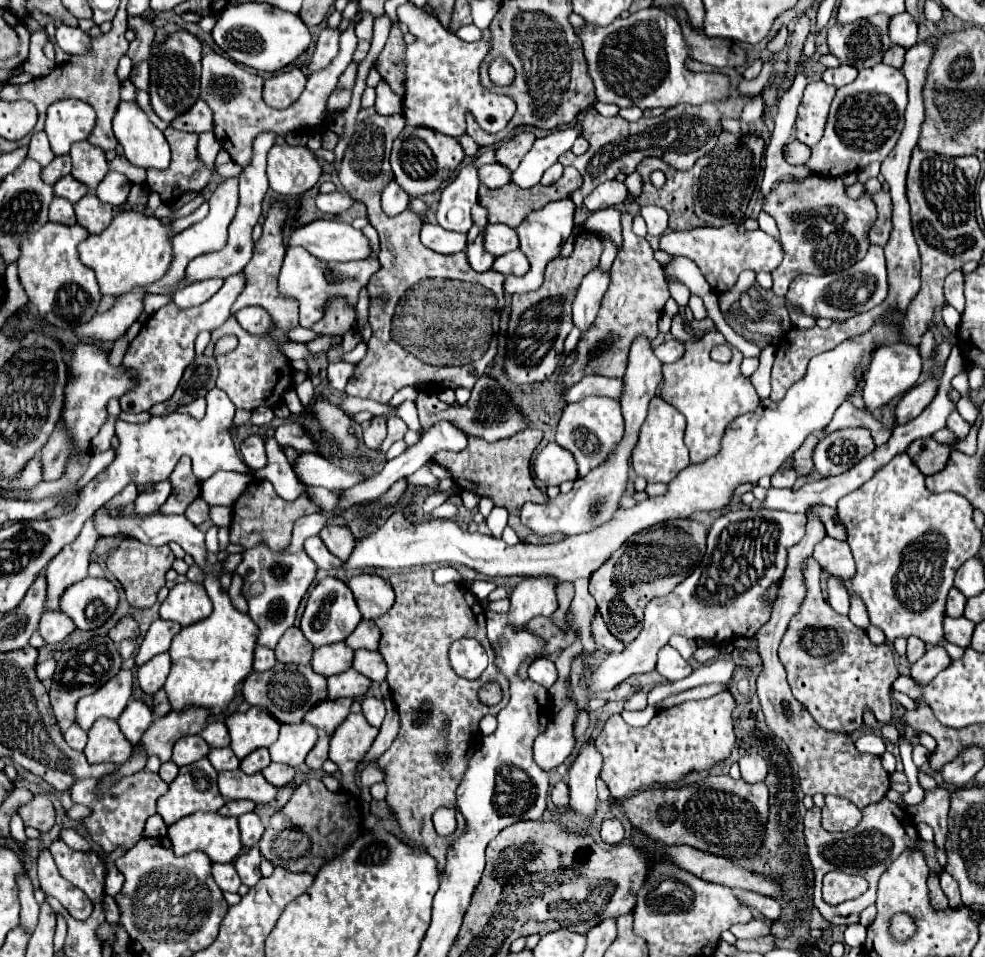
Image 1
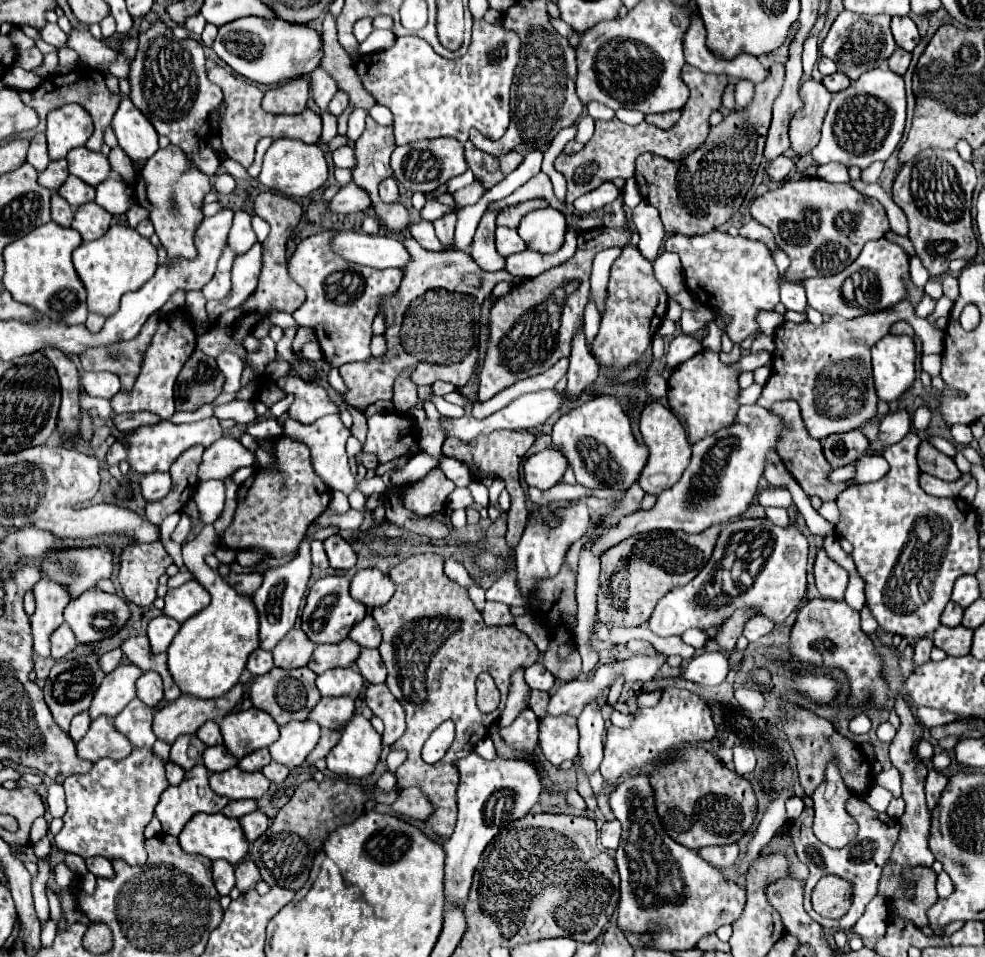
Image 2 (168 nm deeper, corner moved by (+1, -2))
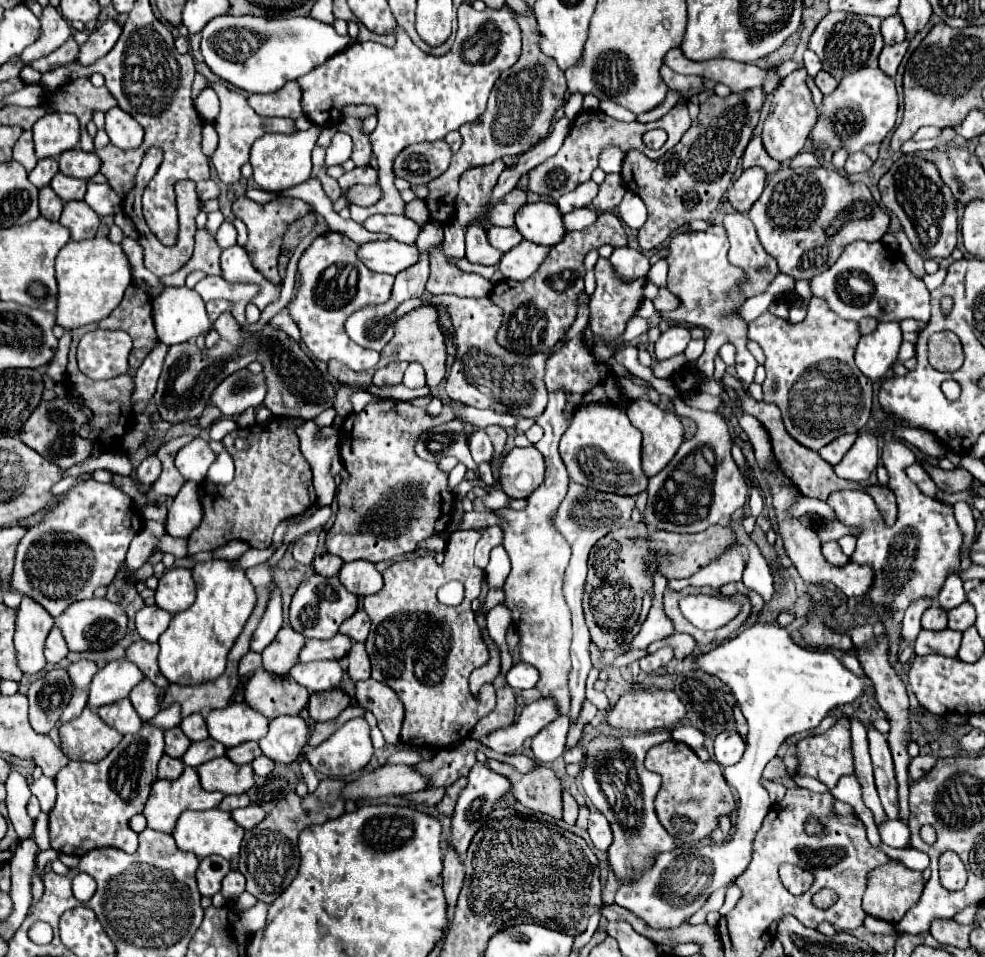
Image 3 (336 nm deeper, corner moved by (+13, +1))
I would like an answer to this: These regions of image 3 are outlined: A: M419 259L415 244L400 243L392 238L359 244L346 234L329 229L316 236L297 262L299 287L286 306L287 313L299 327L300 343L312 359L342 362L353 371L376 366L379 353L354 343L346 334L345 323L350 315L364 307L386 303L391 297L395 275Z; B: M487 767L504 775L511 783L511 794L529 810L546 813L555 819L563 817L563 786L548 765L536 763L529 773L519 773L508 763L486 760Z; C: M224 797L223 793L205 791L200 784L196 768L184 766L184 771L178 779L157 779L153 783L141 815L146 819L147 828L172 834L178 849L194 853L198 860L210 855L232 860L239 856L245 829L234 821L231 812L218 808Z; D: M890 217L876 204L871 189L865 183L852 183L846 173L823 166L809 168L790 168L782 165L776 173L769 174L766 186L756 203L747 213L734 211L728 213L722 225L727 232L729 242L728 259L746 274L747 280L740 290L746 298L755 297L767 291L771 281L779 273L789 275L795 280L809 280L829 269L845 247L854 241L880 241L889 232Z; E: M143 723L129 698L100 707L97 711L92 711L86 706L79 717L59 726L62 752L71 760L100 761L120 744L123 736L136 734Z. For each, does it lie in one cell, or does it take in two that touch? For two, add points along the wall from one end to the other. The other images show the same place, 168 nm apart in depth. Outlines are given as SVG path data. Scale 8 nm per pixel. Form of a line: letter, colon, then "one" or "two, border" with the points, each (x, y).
A: two, border (359, 244), (356, 255), (369, 268), (376, 272), (389, 273), (394, 276)
B: one
C: two, border (217, 808), (184, 810), (179, 815), (172, 833)
D: two, border (747, 213), (749, 220), (755, 228), (759, 243), (775, 260), (779, 272)
E: two, border (94, 712), (109, 724), (123, 735)

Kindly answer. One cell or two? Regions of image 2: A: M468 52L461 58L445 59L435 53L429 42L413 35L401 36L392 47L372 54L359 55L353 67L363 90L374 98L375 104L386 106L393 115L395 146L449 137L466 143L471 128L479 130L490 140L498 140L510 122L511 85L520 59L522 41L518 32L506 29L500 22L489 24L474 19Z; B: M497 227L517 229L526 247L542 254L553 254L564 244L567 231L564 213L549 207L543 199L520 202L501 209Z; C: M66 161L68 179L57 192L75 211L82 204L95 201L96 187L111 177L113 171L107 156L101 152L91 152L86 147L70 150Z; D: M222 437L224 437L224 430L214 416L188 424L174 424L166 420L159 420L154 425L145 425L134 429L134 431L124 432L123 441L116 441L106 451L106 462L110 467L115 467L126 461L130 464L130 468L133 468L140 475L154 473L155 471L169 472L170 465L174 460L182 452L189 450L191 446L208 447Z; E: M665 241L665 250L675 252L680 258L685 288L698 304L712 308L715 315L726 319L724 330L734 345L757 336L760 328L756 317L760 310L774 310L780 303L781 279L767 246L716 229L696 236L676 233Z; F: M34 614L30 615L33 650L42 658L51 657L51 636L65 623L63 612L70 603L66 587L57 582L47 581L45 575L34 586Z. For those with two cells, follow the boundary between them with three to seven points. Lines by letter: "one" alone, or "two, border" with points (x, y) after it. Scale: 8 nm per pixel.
A: one
B: two, border (548, 207), (533, 209), (526, 213), (521, 218), (517, 228)
C: two, border (69, 175), (73, 174), (95, 187)
D: one
E: one
F: one

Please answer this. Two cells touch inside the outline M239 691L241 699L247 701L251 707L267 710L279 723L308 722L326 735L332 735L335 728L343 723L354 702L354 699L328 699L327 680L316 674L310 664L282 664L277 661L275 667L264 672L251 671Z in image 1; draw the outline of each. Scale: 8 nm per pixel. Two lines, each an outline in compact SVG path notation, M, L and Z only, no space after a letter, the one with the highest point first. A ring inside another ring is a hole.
M278 661L275 667L264 672L251 671L239 691L241 699L247 701L251 707L256 706L267 710L283 724L302 722L308 710L328 699L327 680L324 676L316 674L310 664L282 664Z
M354 699L323 700L305 713L303 721L315 726L323 734L332 735L349 715L352 702Z

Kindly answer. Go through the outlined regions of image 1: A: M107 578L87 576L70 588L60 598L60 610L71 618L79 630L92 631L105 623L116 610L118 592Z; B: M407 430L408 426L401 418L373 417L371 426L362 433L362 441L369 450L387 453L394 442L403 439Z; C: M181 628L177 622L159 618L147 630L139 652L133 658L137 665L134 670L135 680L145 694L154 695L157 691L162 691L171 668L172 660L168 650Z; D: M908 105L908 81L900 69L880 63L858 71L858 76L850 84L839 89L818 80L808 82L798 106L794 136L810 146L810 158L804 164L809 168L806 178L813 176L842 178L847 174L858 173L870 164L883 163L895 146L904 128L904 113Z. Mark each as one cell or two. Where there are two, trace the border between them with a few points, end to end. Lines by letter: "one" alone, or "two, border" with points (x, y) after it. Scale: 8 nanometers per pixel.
A: one
B: two, border (386, 418), (386, 434), (379, 446), (379, 450)
C: two, border (167, 652), (156, 653), (137, 667)
D: two, border (838, 89), (830, 103), (822, 136), (810, 147)

